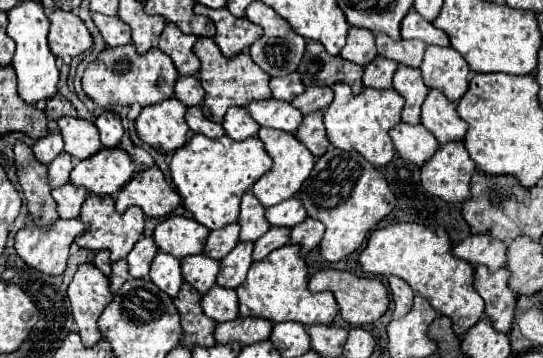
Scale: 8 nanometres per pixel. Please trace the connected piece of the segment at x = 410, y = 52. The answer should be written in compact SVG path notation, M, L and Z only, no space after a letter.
M376 34L378 54L400 64L420 66L426 44L420 40L392 40L388 34Z

